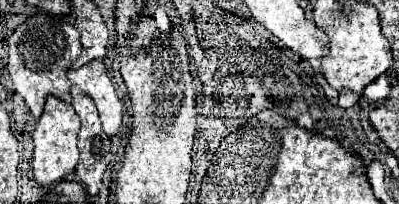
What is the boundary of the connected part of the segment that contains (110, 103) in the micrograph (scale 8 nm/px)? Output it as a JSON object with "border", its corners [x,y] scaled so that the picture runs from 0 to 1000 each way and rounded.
{"border":[[[231,294],[226,314],[211,314],[195,343],[175,343],[170,382],[180,412],[206,431],[241,510],[251,549],[251,588],[261,618],[261,647],[271,667],[291,657],[301,608],[306,608],[306,500],[291,471],[286,402],[276,392],[261,304],[256,294]]]}

